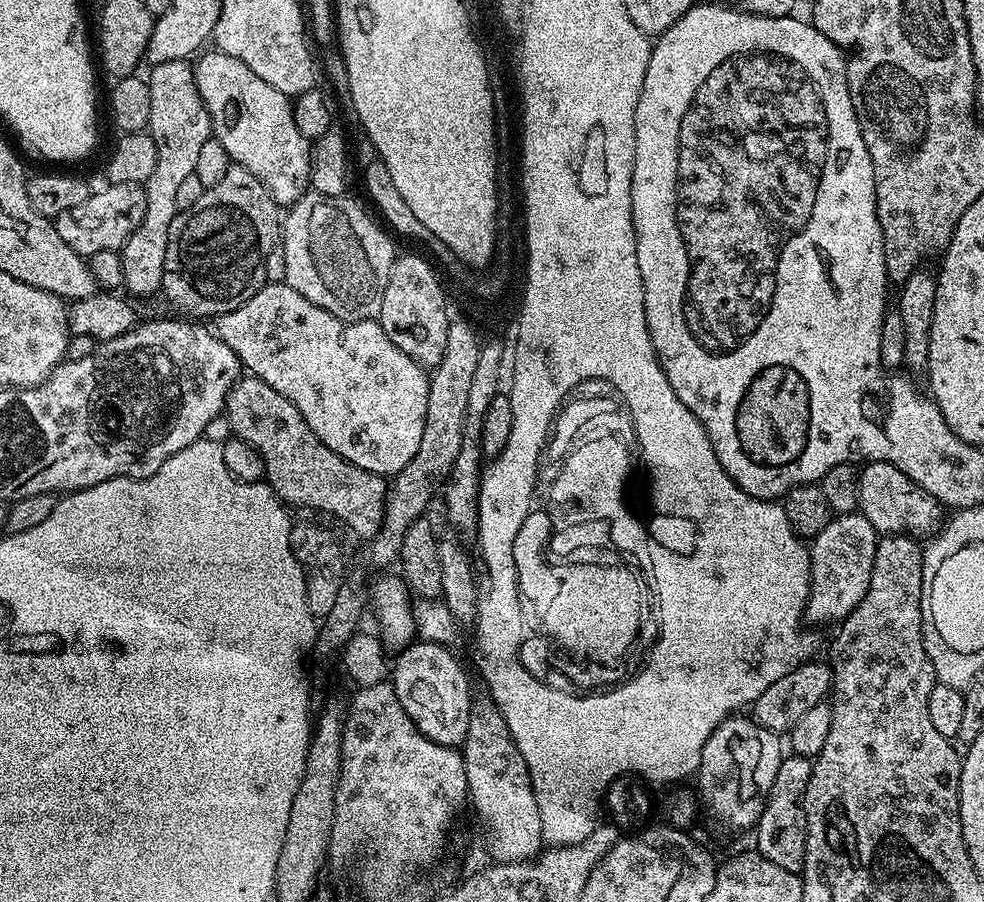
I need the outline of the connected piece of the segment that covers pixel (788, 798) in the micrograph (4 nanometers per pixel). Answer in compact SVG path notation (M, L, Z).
M788 754L783 757L778 766L778 778L774 778L774 786L768 795L766 806L756 823L755 847L774 866L782 866L782 870L790 870L797 874L804 870L804 843L808 833L804 826L804 791L810 782L812 760L806 756Z

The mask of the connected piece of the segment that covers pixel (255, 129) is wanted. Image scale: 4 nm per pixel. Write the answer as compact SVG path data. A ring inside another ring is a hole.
M208 51L195 61L194 67L196 89L210 114L212 136L226 146L233 165L250 170L277 204L295 204L310 188L312 144L294 122L293 101L274 90L270 82L262 82L246 62L230 58L230 54Z

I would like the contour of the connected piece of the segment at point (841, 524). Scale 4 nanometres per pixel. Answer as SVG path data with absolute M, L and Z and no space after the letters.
M859 511L837 515L810 544L810 590L808 605L804 607L807 623L832 624L844 620L862 602L870 586L870 570L874 566L874 554L878 533Z

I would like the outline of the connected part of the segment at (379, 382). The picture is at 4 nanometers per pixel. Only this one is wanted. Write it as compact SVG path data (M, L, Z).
M286 282L282 284L265 283L264 287L258 290L258 294L254 294L254 298L242 302L242 306L238 306L238 310L230 310L226 314L215 317L214 331L220 340L226 342L226 346L230 346L230 350L234 350L241 365L251 375L266 382L266 386L274 386L274 390L278 390L278 394L282 394L282 398L290 398L290 402L294 402L294 406L298 406L298 414L302 414L302 418L306 418L306 426L310 426L310 430L314 430L316 437L348 464L358 466L362 470L370 470L385 478L392 478L402 470L402 466L406 466L406 462L410 462L410 458L414 458L414 454L418 454L418 445L422 442L422 426L426 426L426 398L428 397L430 376L422 365L414 362L414 358L410 358L398 346L394 346L394 342L390 342L390 338L386 338L382 326L376 320L363 320L347 324L345 320L334 318L334 314L322 310L322 306L314 306L314 302L310 302L310 298L302 298L302 294L298 294L298 290L294 290Z

